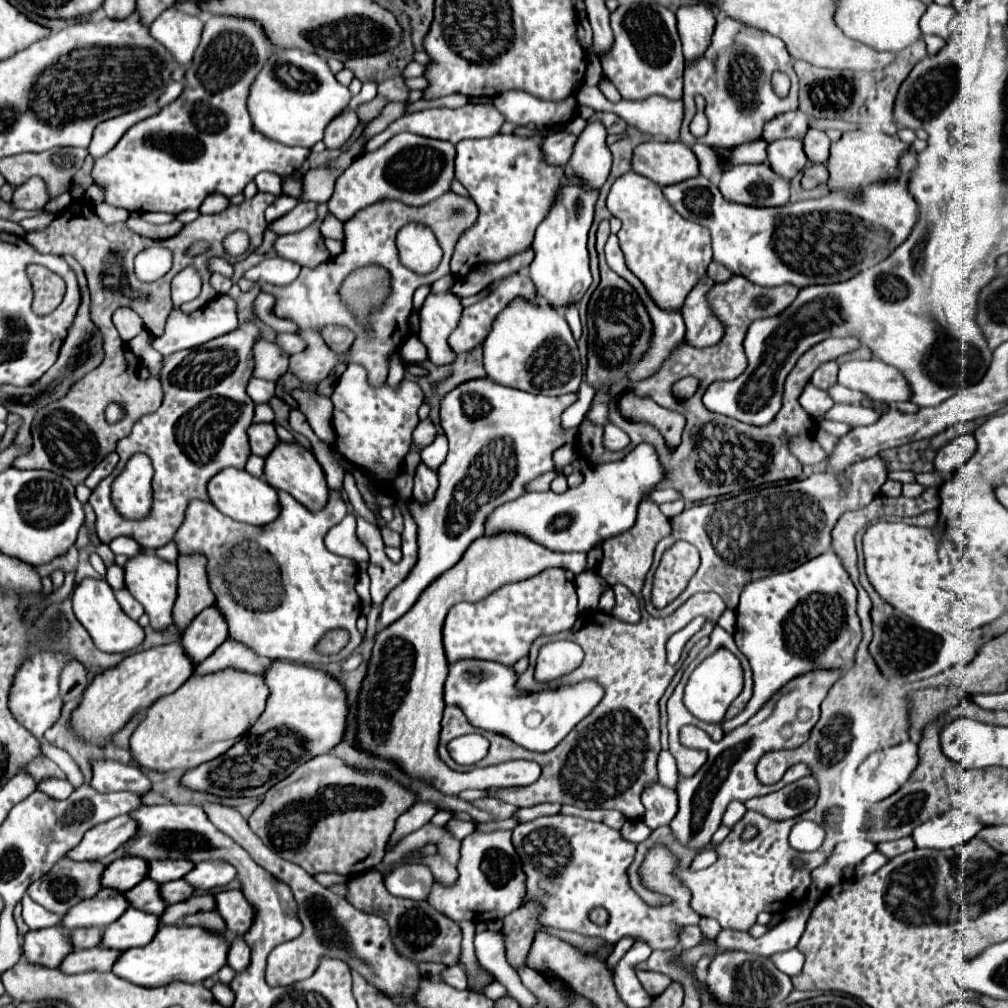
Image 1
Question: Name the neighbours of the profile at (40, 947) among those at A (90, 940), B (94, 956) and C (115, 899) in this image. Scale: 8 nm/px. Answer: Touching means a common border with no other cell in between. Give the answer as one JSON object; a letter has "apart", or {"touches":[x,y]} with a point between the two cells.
{"A":{"touches":[71,940]},"B":{"touches":[65,956]},"C":{"touches":[64,927]}}

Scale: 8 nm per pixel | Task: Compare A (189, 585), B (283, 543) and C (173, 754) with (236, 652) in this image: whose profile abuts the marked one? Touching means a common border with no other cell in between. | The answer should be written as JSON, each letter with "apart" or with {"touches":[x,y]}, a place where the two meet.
{"A":"apart","B":{"touches":[252,649]},"C":{"touches":[228,667]}}

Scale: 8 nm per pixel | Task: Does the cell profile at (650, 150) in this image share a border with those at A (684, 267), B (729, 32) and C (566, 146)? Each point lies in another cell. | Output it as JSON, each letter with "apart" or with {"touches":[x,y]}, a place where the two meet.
{"A":{"touches":[647,178]},"B":{"touches":[684,143]},"C":"apart"}

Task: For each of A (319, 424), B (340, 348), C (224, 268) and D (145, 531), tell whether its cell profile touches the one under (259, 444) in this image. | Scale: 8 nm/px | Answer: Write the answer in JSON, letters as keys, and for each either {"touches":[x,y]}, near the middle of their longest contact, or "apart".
{"A":"apart","B":"apart","C":"apart","D":{"touches":[248,438]}}

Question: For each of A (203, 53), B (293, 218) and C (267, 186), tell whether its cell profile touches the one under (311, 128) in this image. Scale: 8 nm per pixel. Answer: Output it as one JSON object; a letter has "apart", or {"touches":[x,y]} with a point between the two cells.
{"A":{"touches":[251,118]},"B":"apart","C":"apart"}

